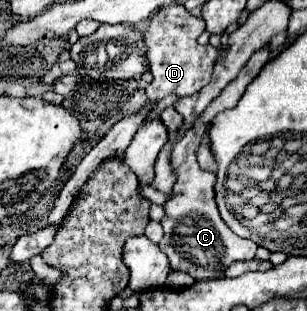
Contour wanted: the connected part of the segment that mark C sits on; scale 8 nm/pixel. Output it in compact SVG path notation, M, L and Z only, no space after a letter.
M265 48L255 52L255 56L251 56L251 60L245 64L245 68L239 72L239 76L235 80L231 80L231 84L227 84L227 88L223 88L219 98L215 98L207 106L207 112L203 112L203 116L199 116L199 120L193 122L193 126L185 132L185 136L173 148L173 164L175 164L175 172L177 172L177 182L173 186L171 200L167 200L167 204L165 204L165 218L161 220L165 236L159 242L159 248L167 254L173 270L187 272L195 280L219 278L219 276L223 276L225 268L231 262L255 258L257 244L251 242L249 238L239 238L223 222L219 208L217 208L217 202L215 202L217 176L199 166L197 148L201 146L201 140L205 138L211 120L219 112L237 106L237 102L245 94L245 88L257 78L259 70L267 64L267 60L269 60L269 52Z

